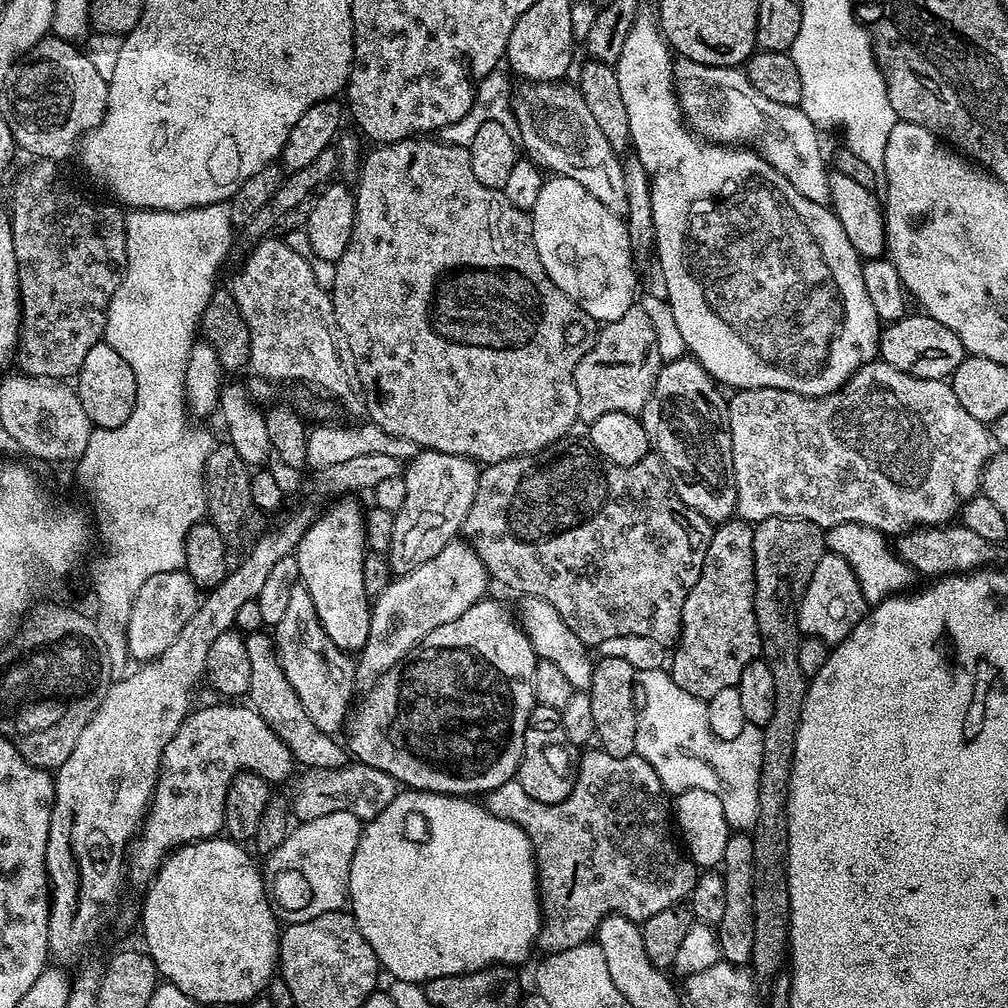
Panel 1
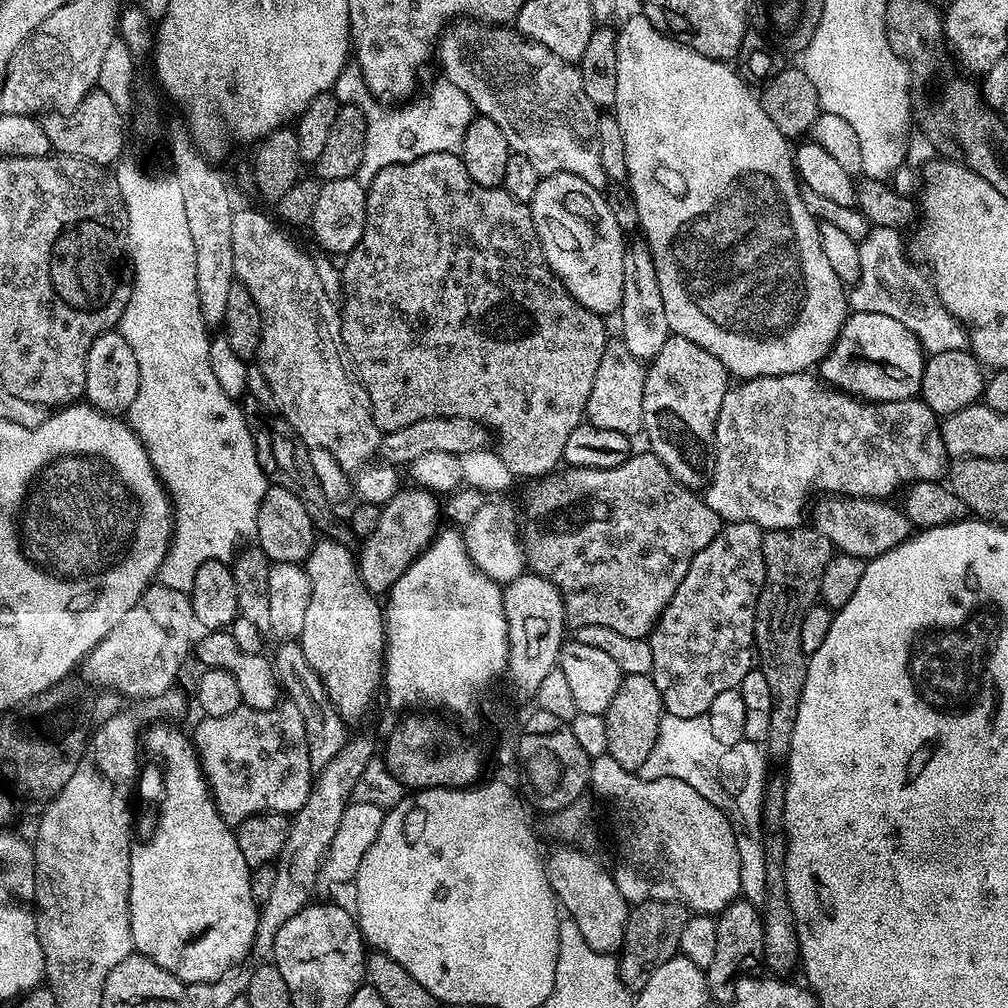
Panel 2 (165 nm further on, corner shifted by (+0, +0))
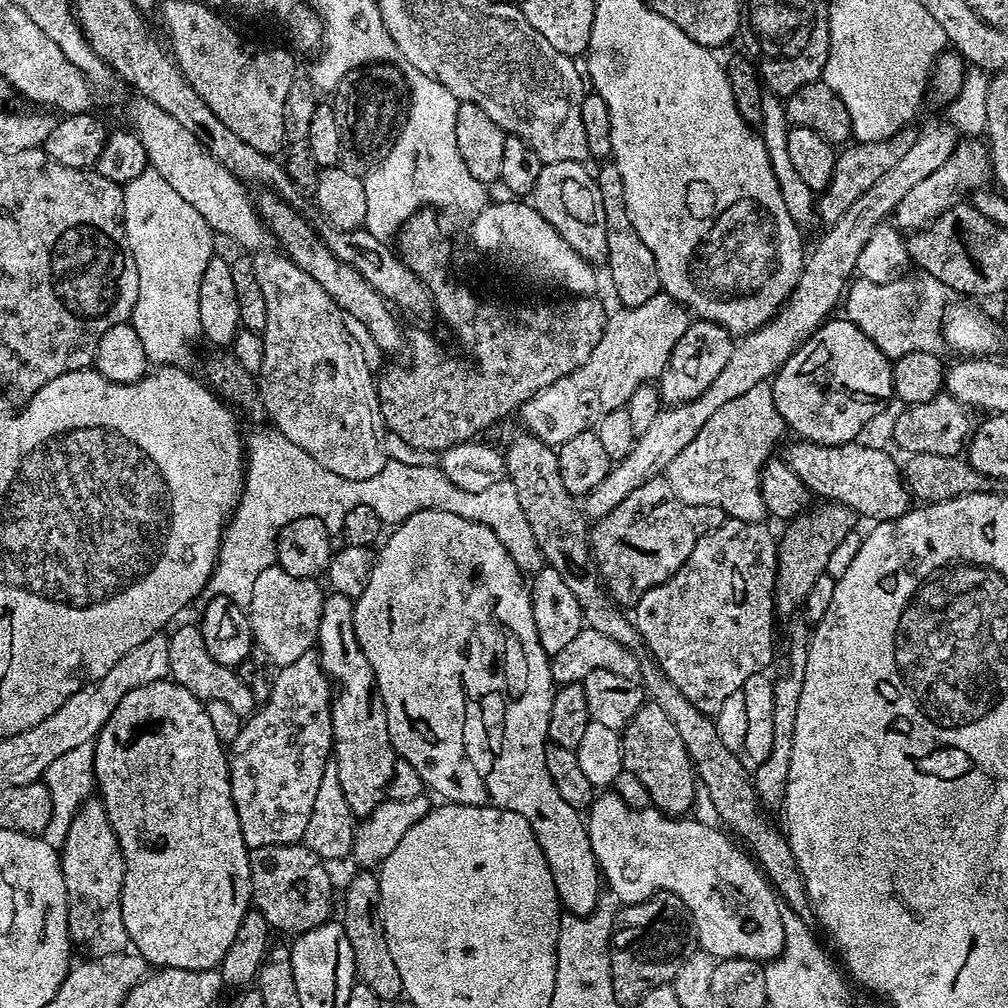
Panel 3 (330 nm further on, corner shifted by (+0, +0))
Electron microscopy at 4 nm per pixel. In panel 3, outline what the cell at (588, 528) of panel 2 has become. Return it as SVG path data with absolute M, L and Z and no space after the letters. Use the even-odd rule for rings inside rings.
M661 474L642 482L638 490L626 494L626 498L622 498L622 502L618 502L618 506L614 506L610 514L595 521L590 528L592 558L609 597L617 605L635 606L642 594L646 594L646 590L666 582L680 569L686 558L690 558L690 550L694 550L700 536L718 530L718 526L722 526L725 519L724 511L718 506L694 506L682 502L682 498L674 494L667 475Z

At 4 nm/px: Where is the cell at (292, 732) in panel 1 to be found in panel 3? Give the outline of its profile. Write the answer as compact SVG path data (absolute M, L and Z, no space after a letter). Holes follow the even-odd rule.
M195 623L175 628L171 629L168 636L168 649L170 650L168 676L172 683L190 690L190 694L194 694L205 702L209 700L226 702L226 706L230 706L230 710L234 710L234 714L238 714L241 718L251 716L257 706L248 680L244 676L240 677L236 668L227 668L214 662L214 658L210 658L210 650L206 650L204 635Z

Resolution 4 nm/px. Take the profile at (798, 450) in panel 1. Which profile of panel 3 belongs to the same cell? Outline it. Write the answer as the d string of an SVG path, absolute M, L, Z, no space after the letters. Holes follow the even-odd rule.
M765 382L752 387L750 390L746 390L746 394L740 395L739 398L734 398L734 402L726 402L726 406L722 406L722 410L718 410L718 414L714 414L714 418L710 418L710 422L706 422L706 426L702 426L702 430L698 430L694 442L690 442L690 446L686 446L686 450L682 450L682 454L678 454L678 458L674 458L674 462L668 464L666 475L670 486L674 490L674 494L678 494L678 498L682 498L682 502L693 504L694 506L718 506L724 511L725 517L733 520L745 520L755 524L761 523L769 513L760 489L760 475L765 464L768 463L770 457L775 453L772 451L775 450L776 443L779 442L780 435L783 434L784 430L786 431L786 423L782 414L779 413L779 408L774 400L771 383Z

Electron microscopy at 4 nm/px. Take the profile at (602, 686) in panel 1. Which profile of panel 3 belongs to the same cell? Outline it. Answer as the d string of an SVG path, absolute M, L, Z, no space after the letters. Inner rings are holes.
M645 702L630 718L628 725L622 730L624 741L624 772L636 776L636 780L648 791L653 805L661 812L683 817L684 812L693 807L698 787L698 776L694 771L692 759L688 757L686 746L682 742L682 734L678 734L678 726L670 722L670 714L662 710L655 702Z

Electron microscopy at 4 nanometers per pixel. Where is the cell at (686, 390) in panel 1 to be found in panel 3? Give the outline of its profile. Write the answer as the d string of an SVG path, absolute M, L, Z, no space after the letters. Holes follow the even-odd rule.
M693 319L689 323L686 334L678 338L663 374L658 377L661 401L674 405L697 400L702 392L714 382L714 378L722 374L726 362L730 362L733 343L732 333L722 326L709 320Z

